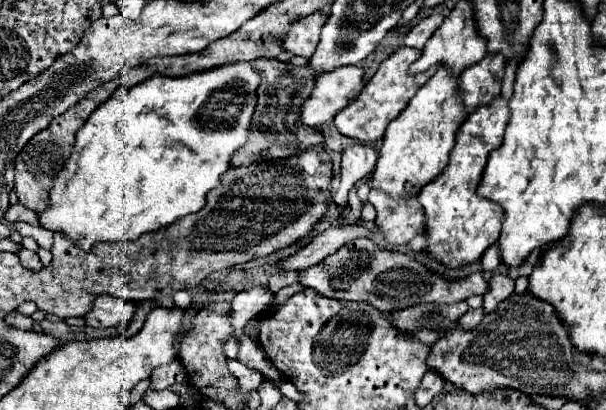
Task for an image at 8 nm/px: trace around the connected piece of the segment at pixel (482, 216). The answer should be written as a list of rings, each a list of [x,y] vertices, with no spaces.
[[[502,96],[496,98],[496,104],[480,108],[480,112],[468,116],[456,134],[456,146],[450,152],[448,168],[418,194],[426,216],[424,224],[428,242],[424,250],[428,256],[448,268],[462,268],[466,264],[478,262],[484,250],[496,242],[496,236],[500,236],[500,220],[504,220],[504,212],[500,212],[498,204],[480,198],[476,194],[476,186],[480,184],[488,154],[502,144],[508,116],[510,108]]]

